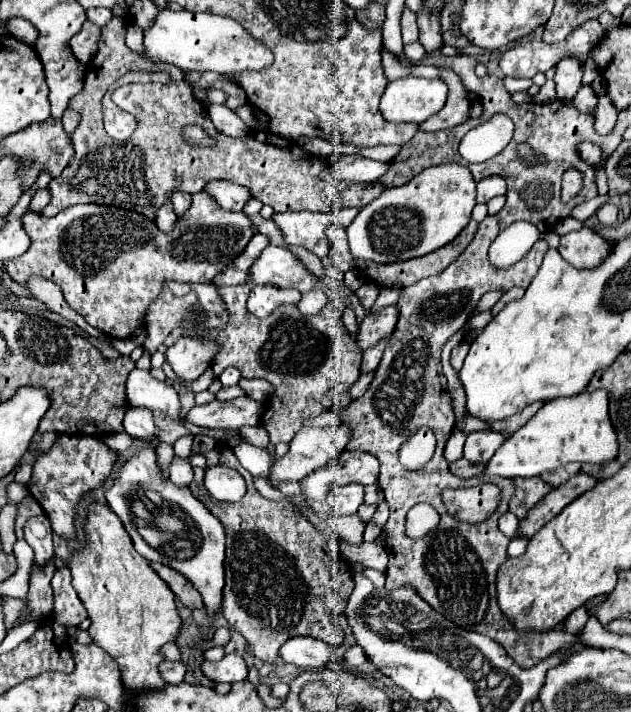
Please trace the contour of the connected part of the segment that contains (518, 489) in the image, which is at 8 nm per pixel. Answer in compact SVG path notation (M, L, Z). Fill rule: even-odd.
M533 477L533 479L515 479L515 495L509 503L511 513L517 515L517 519L525 519L527 513L551 491L551 487L541 479L541 477Z

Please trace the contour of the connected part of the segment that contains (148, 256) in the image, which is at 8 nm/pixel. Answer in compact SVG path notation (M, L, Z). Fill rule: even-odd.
M207 191L192 194L191 209L185 213L185 219L177 219L177 227L169 235L161 233L153 223L147 223L143 215L101 205L73 205L55 217L27 213L23 217L23 229L31 239L31 247L23 255L3 261L7 275L21 287L27 287L27 281L33 275L53 281L61 287L63 297L73 311L77 311L89 325L117 339L127 339L143 325L145 311L161 291L163 281L211 283L215 275L245 251L253 237L251 219L243 211L229 213L221 209L213 203L213 197L209 197Z

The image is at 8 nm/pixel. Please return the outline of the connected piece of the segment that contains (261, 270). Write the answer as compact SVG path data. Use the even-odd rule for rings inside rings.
M269 245L251 267L251 283L273 283L305 293L315 289L319 279L289 249Z

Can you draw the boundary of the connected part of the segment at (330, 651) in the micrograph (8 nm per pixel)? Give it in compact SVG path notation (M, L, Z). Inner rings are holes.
M293 637L281 647L281 659L293 663L299 671L313 671L325 667L327 661L335 655L335 649L313 637Z

